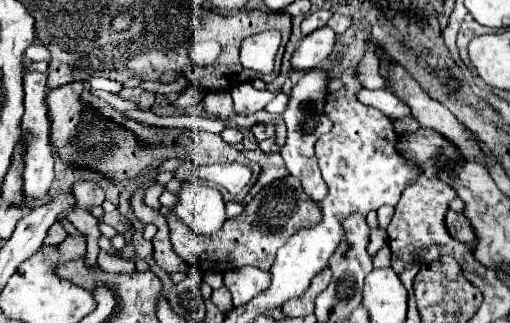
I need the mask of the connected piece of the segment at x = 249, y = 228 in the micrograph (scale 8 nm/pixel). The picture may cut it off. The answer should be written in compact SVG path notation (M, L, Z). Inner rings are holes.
M287 176L283 180L275 180L265 186L243 210L241 216L231 218L221 228L221 234L203 236L193 234L175 214L167 214L171 244L173 250L189 264L203 272L227 272L243 266L255 266L261 270L269 270L273 264L275 252L301 228L309 224L317 224L321 220L321 210L315 202L309 202L309 196L303 194L301 182L297 178Z

